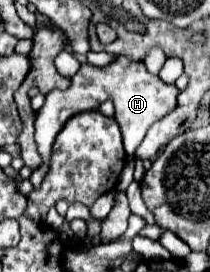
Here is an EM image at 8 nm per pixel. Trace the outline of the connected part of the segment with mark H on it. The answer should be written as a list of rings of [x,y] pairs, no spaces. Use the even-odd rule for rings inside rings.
[[[117,55],[115,61],[111,61],[105,67],[95,67],[91,63],[81,65],[81,69],[71,77],[71,85],[67,89],[53,89],[51,93],[47,93],[45,105],[37,111],[35,143],[39,147],[41,157],[43,157],[43,165],[31,173],[29,181],[33,183],[33,187],[37,187],[41,183],[41,179],[47,173],[51,145],[53,145],[57,133],[61,131],[61,127],[65,125],[65,121],[69,117],[73,117],[75,113],[81,113],[81,111],[87,111],[87,109],[97,109],[97,105],[101,101],[107,101],[107,99],[113,101],[115,119],[117,119],[117,123],[121,127],[121,133],[123,133],[125,153],[129,157],[133,157],[133,153],[141,145],[147,129],[155,121],[163,119],[165,115],[169,115],[177,107],[179,93],[181,91],[173,83],[163,83],[157,75],[151,75],[141,61],[133,61],[127,55]]]

